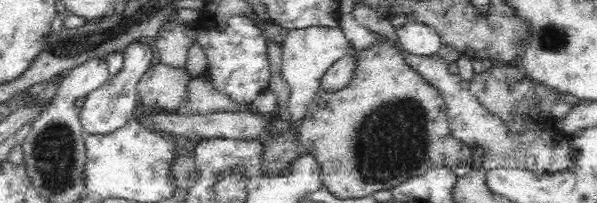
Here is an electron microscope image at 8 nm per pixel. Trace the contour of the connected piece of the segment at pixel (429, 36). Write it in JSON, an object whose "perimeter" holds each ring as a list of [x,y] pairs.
{"perimeter":[[[407,22],[396,30],[402,49],[409,55],[433,57],[443,47],[440,35],[428,25]]]}

